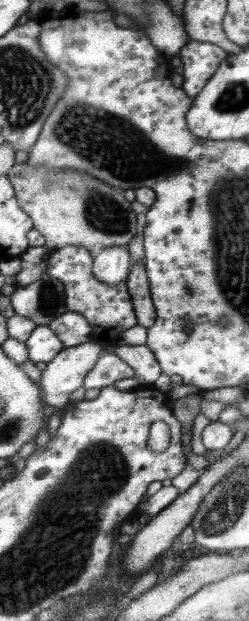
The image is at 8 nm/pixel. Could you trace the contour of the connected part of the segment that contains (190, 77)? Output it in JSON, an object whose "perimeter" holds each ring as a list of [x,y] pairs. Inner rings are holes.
{"perimeter":[[[190,39],[179,56],[184,64],[184,84],[181,89],[194,100],[204,90],[207,82],[215,76],[228,53],[218,45]]]}

